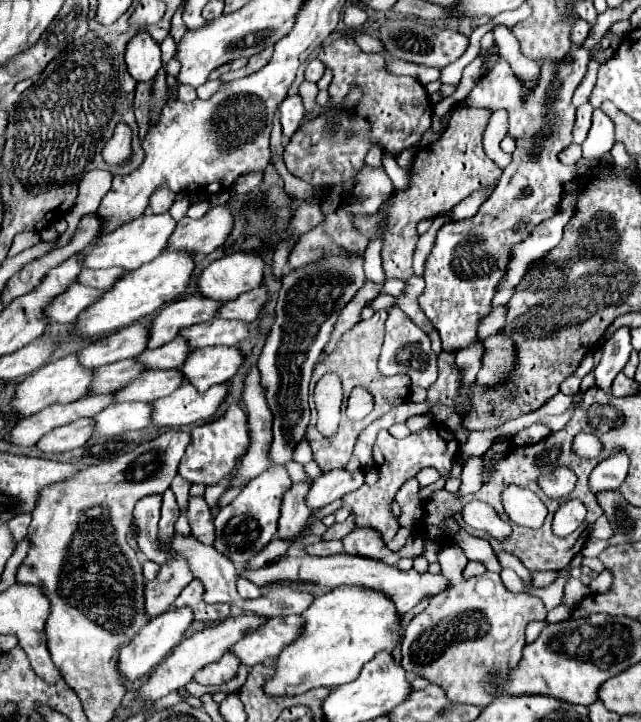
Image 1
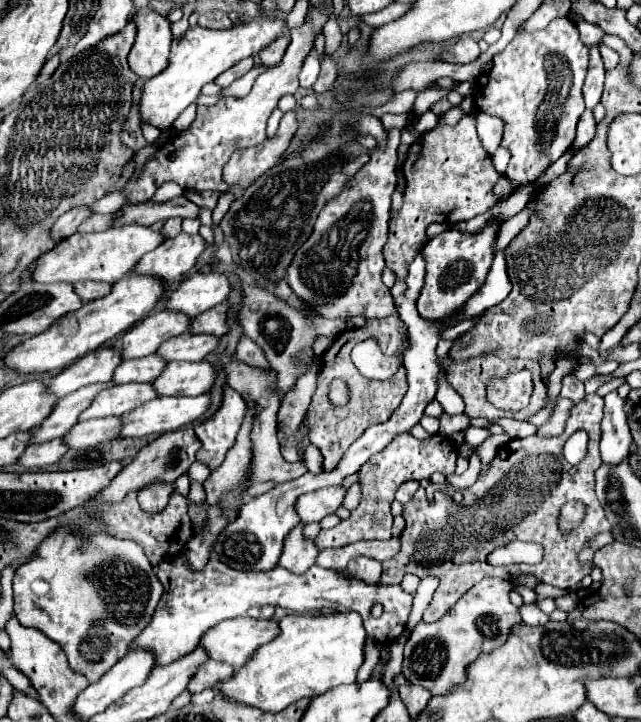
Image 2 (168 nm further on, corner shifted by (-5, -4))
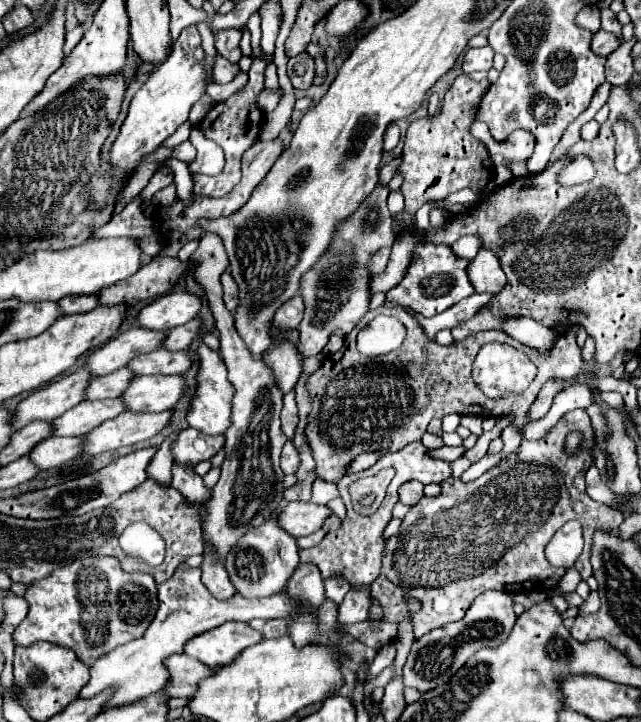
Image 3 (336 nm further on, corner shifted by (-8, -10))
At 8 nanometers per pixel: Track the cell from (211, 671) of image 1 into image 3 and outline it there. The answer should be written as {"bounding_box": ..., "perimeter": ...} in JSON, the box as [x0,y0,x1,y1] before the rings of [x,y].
{"bounding_box":[166,654,216,698],"perimeter":[[[174,654],[166,660],[166,668],[170,672],[170,680],[166,684],[166,692],[172,698],[192,698],[198,690],[200,680],[212,676],[216,668],[210,668],[186,654]]]}

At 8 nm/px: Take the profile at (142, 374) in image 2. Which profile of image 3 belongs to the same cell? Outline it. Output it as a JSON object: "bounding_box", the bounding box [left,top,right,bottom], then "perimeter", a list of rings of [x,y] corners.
{"bounding_box":[86,368,134,400],"perimeter":[[[120,368],[108,376],[96,376],[86,390],[86,398],[88,400],[116,398],[130,386],[132,380],[134,380],[134,372],[130,368]]]}

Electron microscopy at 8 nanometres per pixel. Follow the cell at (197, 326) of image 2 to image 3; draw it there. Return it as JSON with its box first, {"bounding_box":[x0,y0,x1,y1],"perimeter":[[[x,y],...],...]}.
{"bounding_box":[164,318,202,350],"perimeter":[[[194,318],[194,320],[190,320],[188,324],[184,324],[180,328],[168,330],[164,346],[168,350],[186,350],[186,348],[190,348],[192,340],[200,334],[200,330],[202,330],[202,320]]]}

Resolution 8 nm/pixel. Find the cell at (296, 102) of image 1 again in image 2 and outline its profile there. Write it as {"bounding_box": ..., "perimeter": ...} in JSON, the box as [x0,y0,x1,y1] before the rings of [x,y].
{"bounding_box":[223,112,297,194],"perimeter":[[[285,112],[279,124],[279,130],[273,138],[267,138],[261,146],[235,152],[223,172],[223,178],[229,184],[229,190],[233,194],[245,190],[261,174],[273,168],[287,152],[289,142],[295,136],[295,130],[297,130],[295,112]]]}

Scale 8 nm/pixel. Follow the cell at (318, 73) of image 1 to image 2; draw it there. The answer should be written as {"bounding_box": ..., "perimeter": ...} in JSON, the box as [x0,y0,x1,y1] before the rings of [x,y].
{"bounding_box":[299,54,319,90],"perimeter":[[[309,54],[305,58],[305,62],[303,62],[301,72],[299,72],[299,84],[301,84],[301,88],[309,90],[315,84],[317,76],[319,76],[319,60],[317,60],[315,54]]]}

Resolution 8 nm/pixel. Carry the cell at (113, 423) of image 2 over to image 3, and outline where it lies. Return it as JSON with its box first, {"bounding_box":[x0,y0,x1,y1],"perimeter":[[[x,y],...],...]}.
{"bounding_box":[30,436,84,470],"perimeter":[[[50,436],[30,452],[30,458],[40,470],[48,470],[80,456],[84,446],[84,436]]]}

